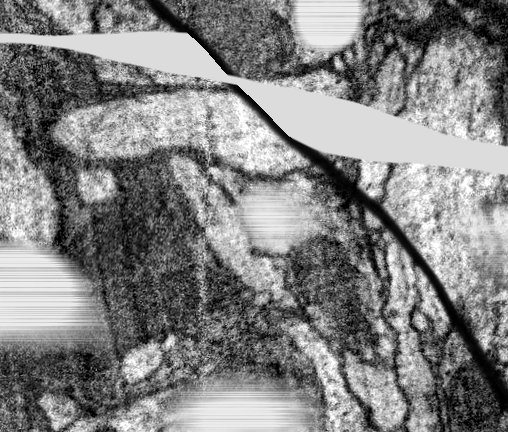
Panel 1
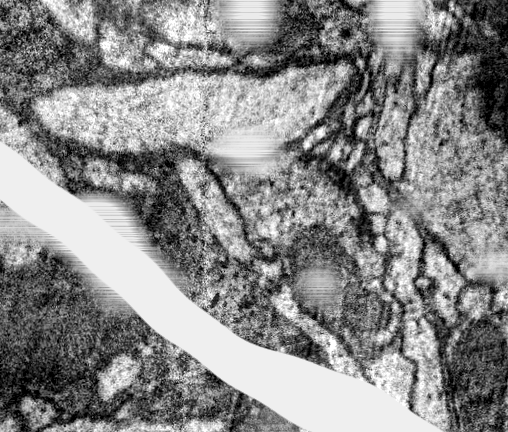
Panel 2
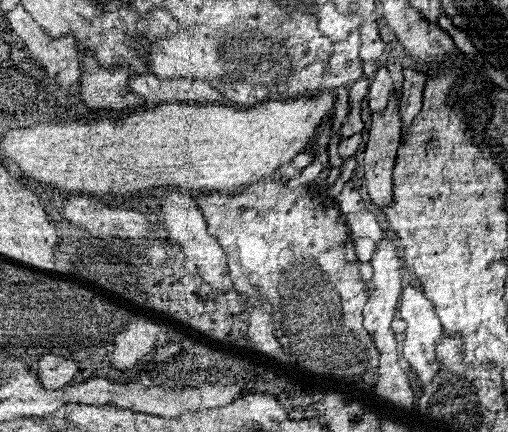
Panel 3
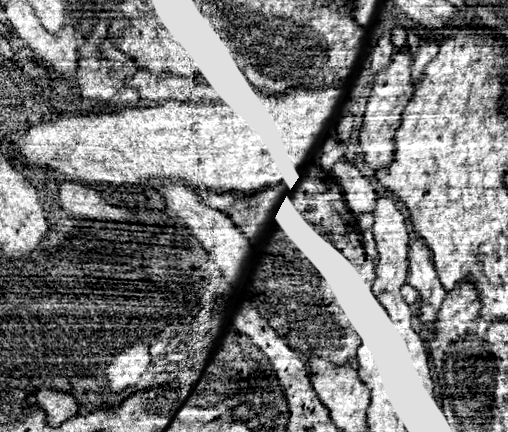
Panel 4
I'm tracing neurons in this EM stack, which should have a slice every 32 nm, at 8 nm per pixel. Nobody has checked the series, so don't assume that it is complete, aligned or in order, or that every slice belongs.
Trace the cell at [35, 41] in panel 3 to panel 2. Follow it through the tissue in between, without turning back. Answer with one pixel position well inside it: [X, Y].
[80, 21]

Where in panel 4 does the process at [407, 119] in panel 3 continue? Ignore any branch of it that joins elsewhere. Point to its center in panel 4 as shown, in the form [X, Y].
[426, 51]

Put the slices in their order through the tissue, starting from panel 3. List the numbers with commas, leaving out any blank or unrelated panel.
3, 2, 4, 1

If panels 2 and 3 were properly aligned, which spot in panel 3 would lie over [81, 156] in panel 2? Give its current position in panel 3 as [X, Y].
[61, 194]

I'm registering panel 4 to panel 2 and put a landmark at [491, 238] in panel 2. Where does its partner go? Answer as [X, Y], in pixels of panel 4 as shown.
[476, 245]

